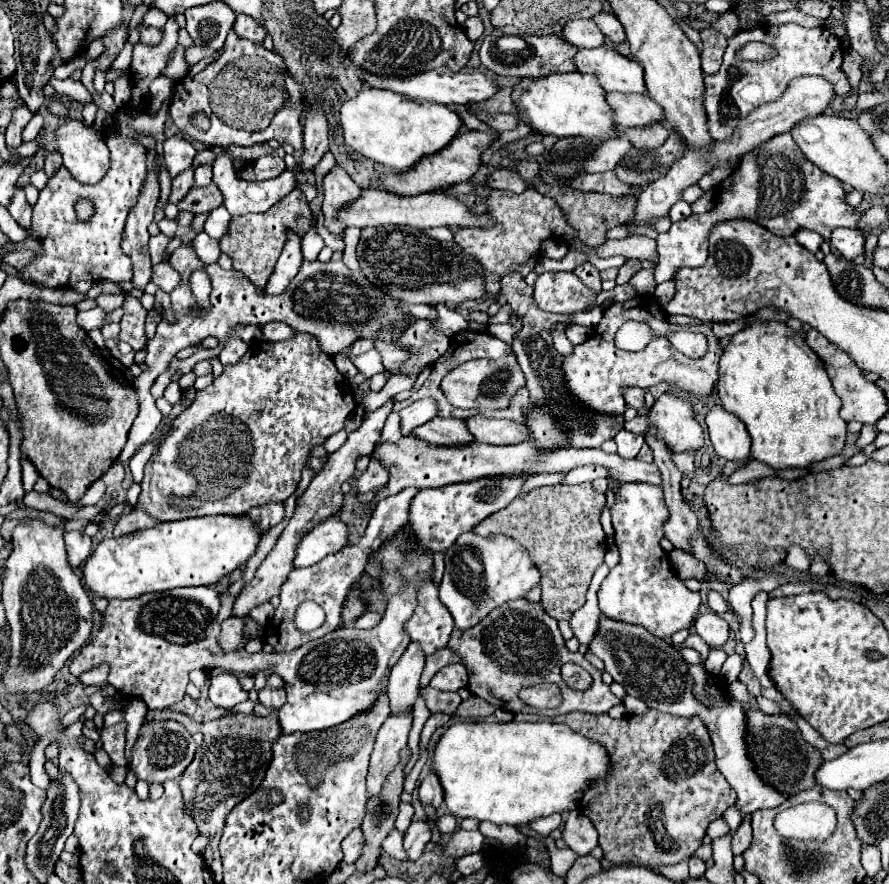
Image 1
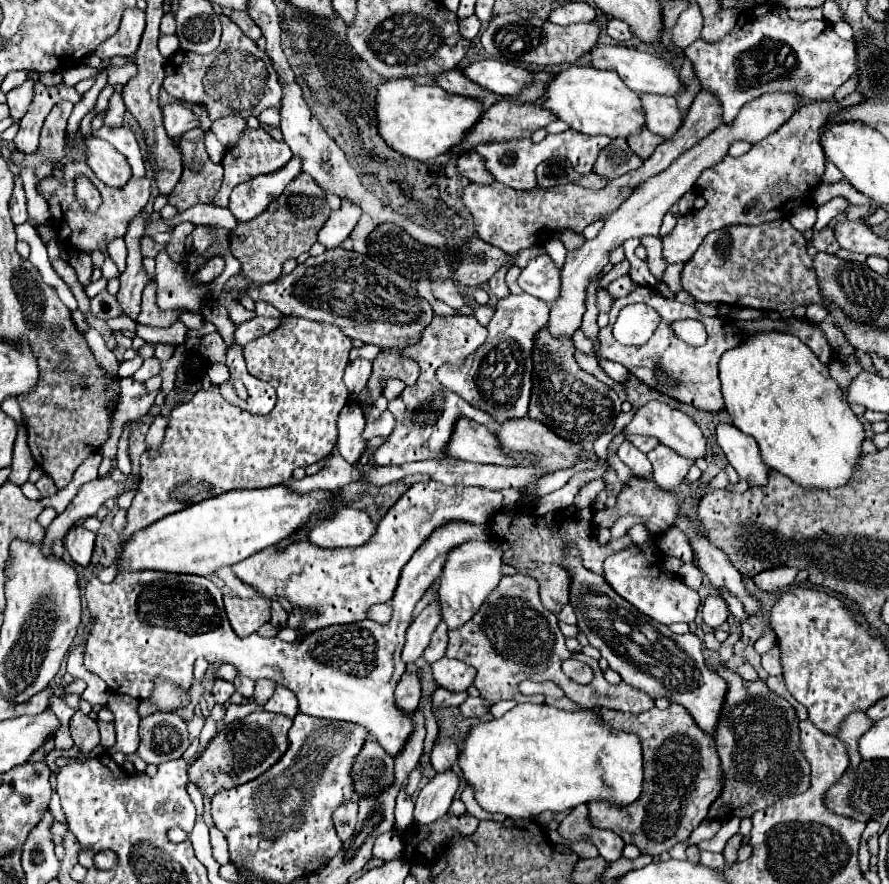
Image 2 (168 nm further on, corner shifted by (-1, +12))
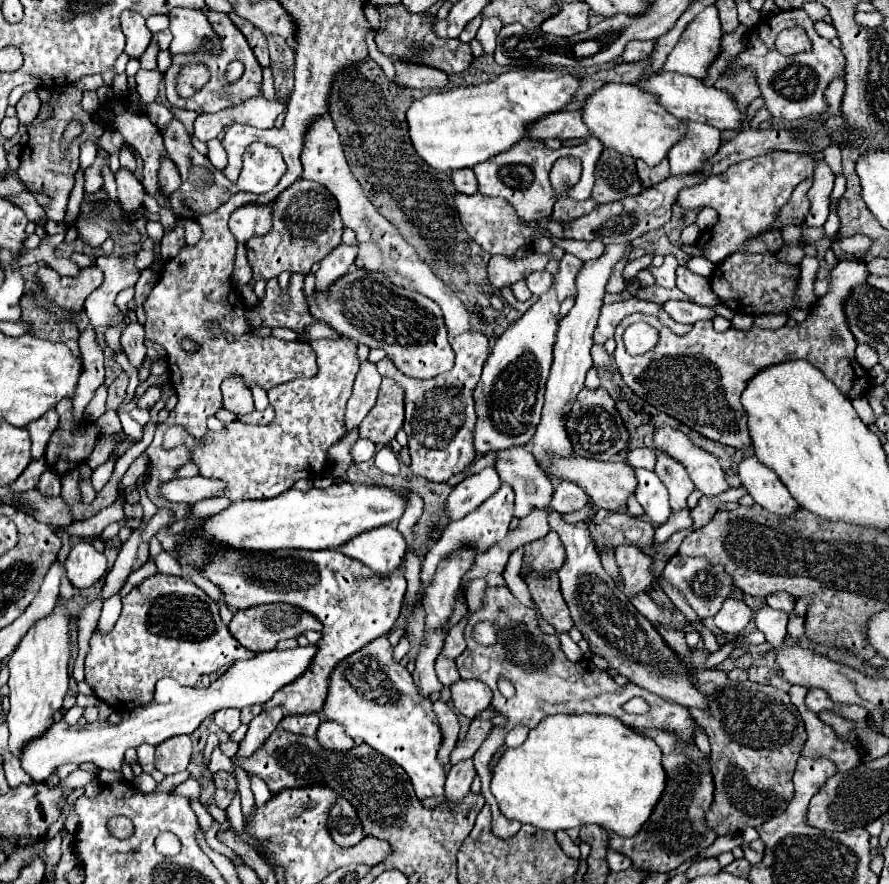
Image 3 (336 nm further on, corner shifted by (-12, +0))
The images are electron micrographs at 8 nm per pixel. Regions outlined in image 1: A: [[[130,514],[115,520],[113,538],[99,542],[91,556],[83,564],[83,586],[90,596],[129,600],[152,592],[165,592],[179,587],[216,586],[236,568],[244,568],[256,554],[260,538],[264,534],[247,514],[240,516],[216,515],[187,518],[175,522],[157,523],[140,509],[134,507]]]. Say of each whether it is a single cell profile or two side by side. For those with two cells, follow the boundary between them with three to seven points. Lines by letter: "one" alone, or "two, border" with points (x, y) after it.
A: two, border (157, 523), (151, 527), (145, 527), (114, 537)

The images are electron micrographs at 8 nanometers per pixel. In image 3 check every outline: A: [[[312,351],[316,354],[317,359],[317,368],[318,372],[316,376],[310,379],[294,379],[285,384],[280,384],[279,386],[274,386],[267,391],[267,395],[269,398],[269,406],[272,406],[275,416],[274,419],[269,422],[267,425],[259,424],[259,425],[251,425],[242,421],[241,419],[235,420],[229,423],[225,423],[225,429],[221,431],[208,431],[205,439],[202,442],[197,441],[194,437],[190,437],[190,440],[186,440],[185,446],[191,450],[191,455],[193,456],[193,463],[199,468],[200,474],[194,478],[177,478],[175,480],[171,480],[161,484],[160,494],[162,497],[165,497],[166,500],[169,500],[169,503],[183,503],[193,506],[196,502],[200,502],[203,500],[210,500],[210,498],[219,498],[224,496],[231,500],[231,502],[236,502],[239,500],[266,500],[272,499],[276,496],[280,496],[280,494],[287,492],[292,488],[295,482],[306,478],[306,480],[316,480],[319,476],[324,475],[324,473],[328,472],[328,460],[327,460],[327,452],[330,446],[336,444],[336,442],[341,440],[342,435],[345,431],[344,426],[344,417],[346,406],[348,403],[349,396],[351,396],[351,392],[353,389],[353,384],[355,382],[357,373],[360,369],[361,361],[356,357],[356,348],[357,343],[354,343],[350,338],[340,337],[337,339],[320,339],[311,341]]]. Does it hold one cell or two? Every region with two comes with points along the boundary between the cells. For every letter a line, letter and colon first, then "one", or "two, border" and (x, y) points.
A: two, border (199, 475), (219, 479), (225, 485), (221, 495)

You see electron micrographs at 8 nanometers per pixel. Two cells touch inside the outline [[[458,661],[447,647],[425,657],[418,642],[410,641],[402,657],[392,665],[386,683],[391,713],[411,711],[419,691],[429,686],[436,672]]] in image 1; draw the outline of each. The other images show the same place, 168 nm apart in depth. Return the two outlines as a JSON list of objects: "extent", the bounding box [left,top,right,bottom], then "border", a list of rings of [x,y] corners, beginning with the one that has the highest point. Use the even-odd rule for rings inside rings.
[{"extent":[386,641,425,713],"border":[[[410,641],[402,657],[395,661],[386,683],[391,713],[411,711],[419,696],[425,654],[418,642]]]},{"extent":[419,647,457,689],"border":[[[444,647],[431,656],[425,657],[425,667],[422,671],[421,680],[419,683],[419,689],[424,689],[429,686],[430,681],[432,681],[433,676],[444,666],[448,666],[452,663],[457,663],[457,655],[453,655],[450,648]]]}]

